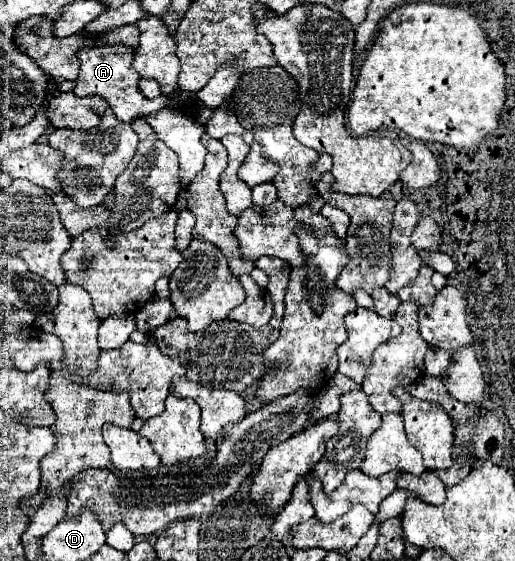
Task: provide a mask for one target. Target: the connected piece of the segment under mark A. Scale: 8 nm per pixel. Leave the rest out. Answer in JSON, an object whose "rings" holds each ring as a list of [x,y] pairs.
{"rings":[[[122,44],[98,46],[98,48],[84,48],[76,56],[80,56],[82,66],[80,66],[80,74],[78,74],[78,80],[76,80],[74,94],[76,96],[90,96],[90,94],[102,96],[110,104],[110,108],[114,110],[118,120],[132,122],[132,120],[136,120],[140,116],[148,116],[148,114],[158,112],[158,110],[168,106],[168,98],[164,94],[154,98],[154,100],[148,100],[140,92],[140,88],[138,88],[140,76],[132,68],[132,60],[134,60],[132,48],[122,46]]]}

